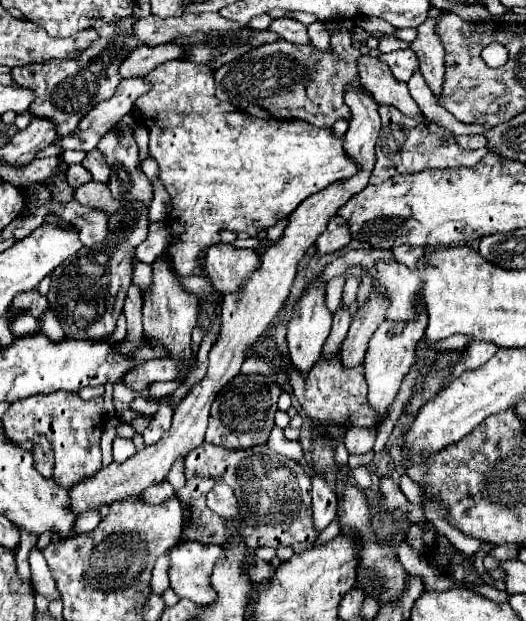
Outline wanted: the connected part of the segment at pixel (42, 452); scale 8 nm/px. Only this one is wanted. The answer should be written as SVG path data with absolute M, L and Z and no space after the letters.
M34 436L32 442L34 442L34 448L32 448L34 468L36 468L44 478L52 478L52 470L54 470L52 444L48 442L46 436Z

